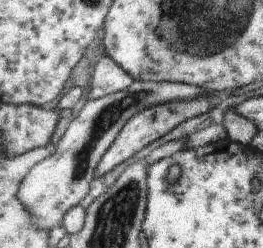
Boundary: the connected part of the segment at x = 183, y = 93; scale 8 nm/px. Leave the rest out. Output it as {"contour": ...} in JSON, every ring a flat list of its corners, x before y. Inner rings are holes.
{"contour":[[135,80,126,90,86,101,78,116,64,131,56,151,37,164,22,181,20,200,30,209,34,226,49,230,63,223,65,214,87,197,91,181,96,177,97,166,133,116,151,106,194,100,206,93,211,92,183,82]]}

